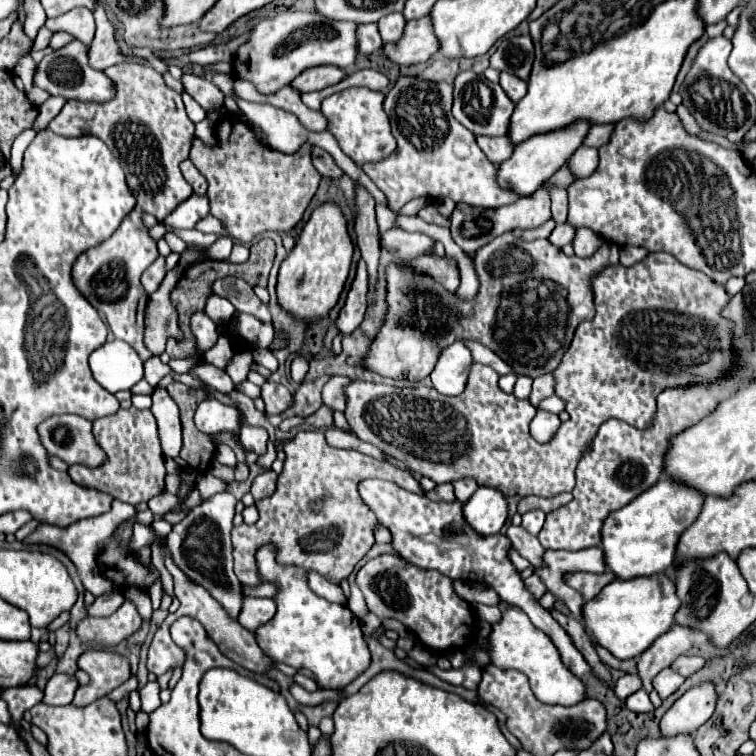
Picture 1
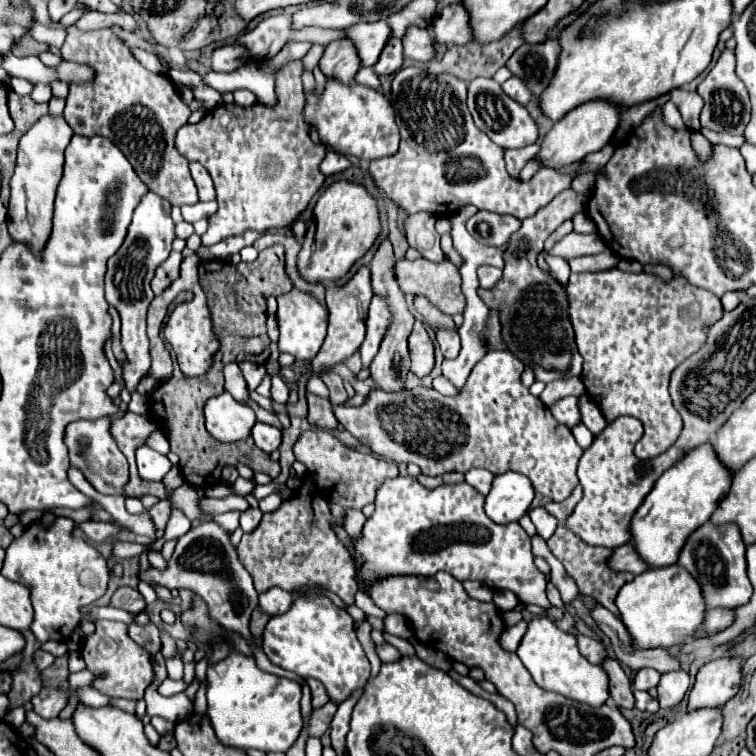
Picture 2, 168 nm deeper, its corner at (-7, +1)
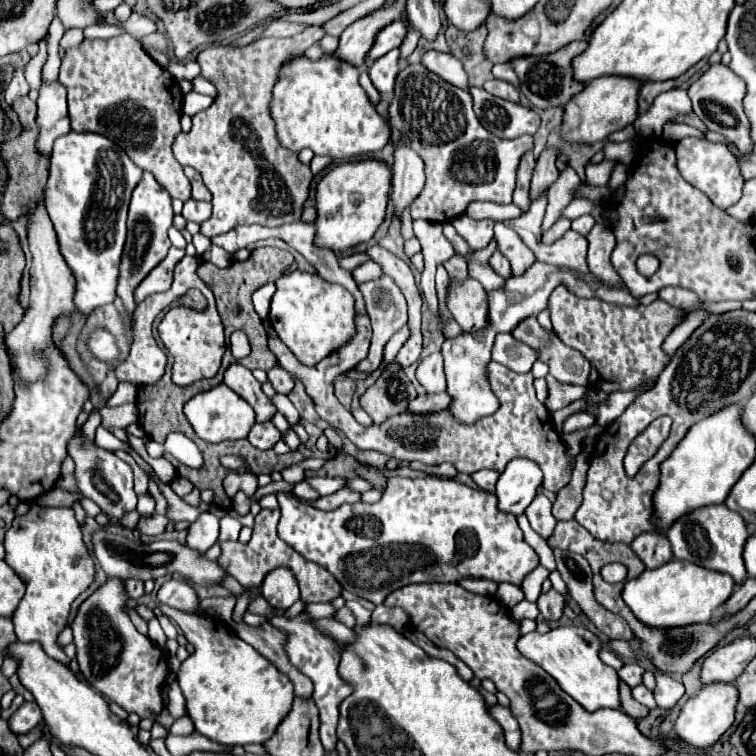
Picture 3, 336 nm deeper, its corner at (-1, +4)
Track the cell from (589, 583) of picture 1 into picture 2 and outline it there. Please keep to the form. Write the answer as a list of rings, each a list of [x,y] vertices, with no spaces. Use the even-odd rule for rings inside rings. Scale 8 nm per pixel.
[[[562,523],[558,525],[556,533],[546,541],[552,555],[566,567],[568,575],[576,581],[578,589],[582,595],[590,595],[592,599],[596,599],[600,605],[604,605],[606,609],[610,609],[612,613],[618,613],[616,605],[614,605],[614,599],[616,599],[616,593],[620,589],[620,585],[628,583],[634,579],[634,573],[626,573],[626,571],[614,571],[610,569],[608,565],[608,559],[612,557],[612,549],[606,549],[606,547],[592,547],[588,543],[584,543],[574,531],[570,531],[568,527],[564,527]]]

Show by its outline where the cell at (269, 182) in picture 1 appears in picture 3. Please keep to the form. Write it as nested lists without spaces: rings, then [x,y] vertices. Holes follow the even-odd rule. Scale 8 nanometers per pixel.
[[[308,26],[304,32],[290,38],[262,38],[244,48],[230,46],[210,46],[202,50],[196,58],[200,64],[200,76],[214,82],[218,96],[212,106],[204,112],[198,112],[192,118],[192,130],[180,132],[172,144],[174,158],[182,166],[192,166],[200,172],[206,188],[212,192],[212,216],[202,224],[202,234],[212,238],[224,232],[230,232],[238,224],[262,224],[262,226],[282,226],[300,220],[302,204],[308,198],[308,188],[312,182],[312,172],[306,164],[300,162],[298,154],[286,150],[276,136],[274,118],[270,118],[270,98],[274,82],[278,80],[280,68],[296,58],[324,36],[320,26]]]

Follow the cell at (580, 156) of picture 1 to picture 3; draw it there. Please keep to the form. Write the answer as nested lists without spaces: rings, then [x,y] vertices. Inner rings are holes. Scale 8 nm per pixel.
[[[408,64],[398,72],[394,96],[388,106],[390,126],[392,126],[392,146],[398,142],[406,142],[418,156],[422,156],[426,166],[426,186],[422,194],[410,204],[412,218],[424,218],[432,222],[448,222],[460,214],[464,214],[466,206],[472,200],[486,200],[494,204],[510,204],[514,182],[516,182],[516,168],[520,156],[532,148],[532,136],[518,136],[514,140],[502,140],[490,134],[476,118],[472,110],[472,96],[468,90],[450,86],[450,82],[438,78],[434,72],[426,70],[422,64]]]

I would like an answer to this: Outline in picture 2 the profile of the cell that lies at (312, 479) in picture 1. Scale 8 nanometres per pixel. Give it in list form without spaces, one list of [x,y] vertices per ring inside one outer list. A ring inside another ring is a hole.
[[[326,429],[302,433],[294,445],[294,455],[308,467],[308,475],[294,491],[292,501],[282,503],[280,509],[272,513],[264,513],[258,529],[250,535],[242,535],[236,553],[246,571],[252,575],[258,593],[272,587],[282,587],[284,591],[294,593],[304,587],[322,585],[322,589],[336,593],[346,605],[352,605],[358,591],[354,579],[356,571],[348,549],[342,547],[330,525],[342,525],[342,517],[348,507],[362,509],[372,503],[376,499],[376,489],[384,483],[384,479],[398,477],[398,467],[394,461],[346,447]]]

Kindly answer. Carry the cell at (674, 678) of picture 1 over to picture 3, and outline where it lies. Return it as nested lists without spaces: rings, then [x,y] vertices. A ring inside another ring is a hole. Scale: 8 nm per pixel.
[[[656,672],[656,688],[654,688],[654,700],[660,708],[672,708],[684,694],[682,682],[678,682],[674,676],[666,672]]]

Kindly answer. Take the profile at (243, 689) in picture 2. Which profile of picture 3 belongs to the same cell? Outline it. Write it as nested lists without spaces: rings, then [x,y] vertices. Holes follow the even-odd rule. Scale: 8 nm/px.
[[[170,606],[160,608],[182,628],[188,642],[196,648],[176,674],[186,698],[186,712],[196,730],[206,738],[228,746],[264,744],[270,740],[282,718],[292,710],[294,684],[290,678],[254,646],[240,640],[226,622],[206,614],[184,614]]]

